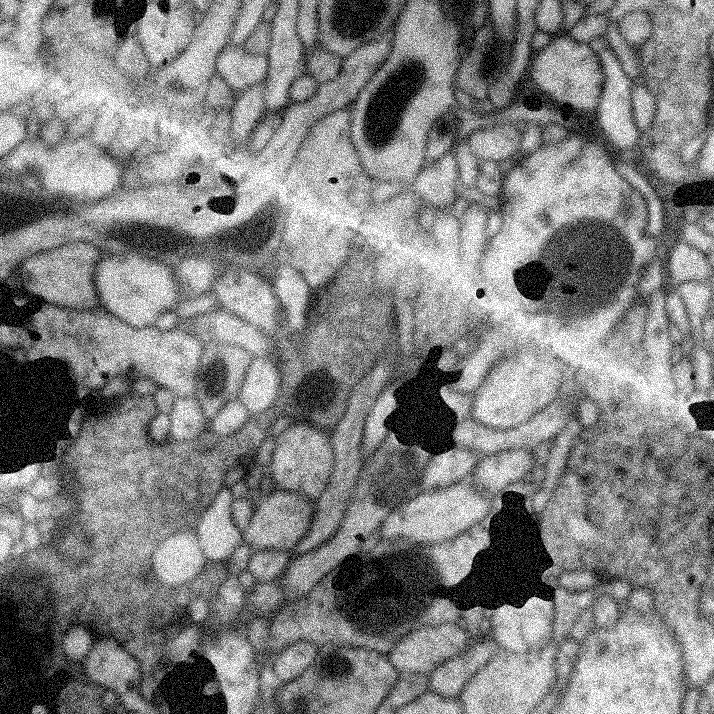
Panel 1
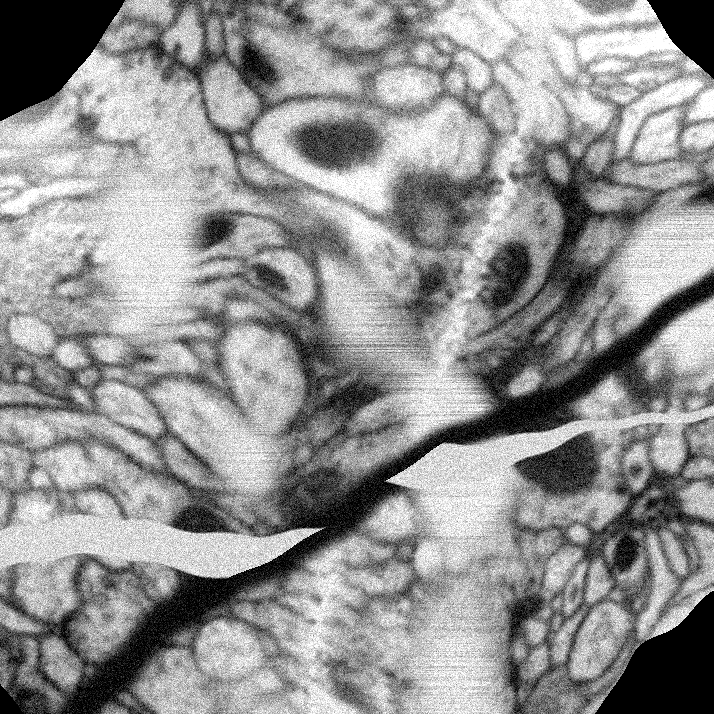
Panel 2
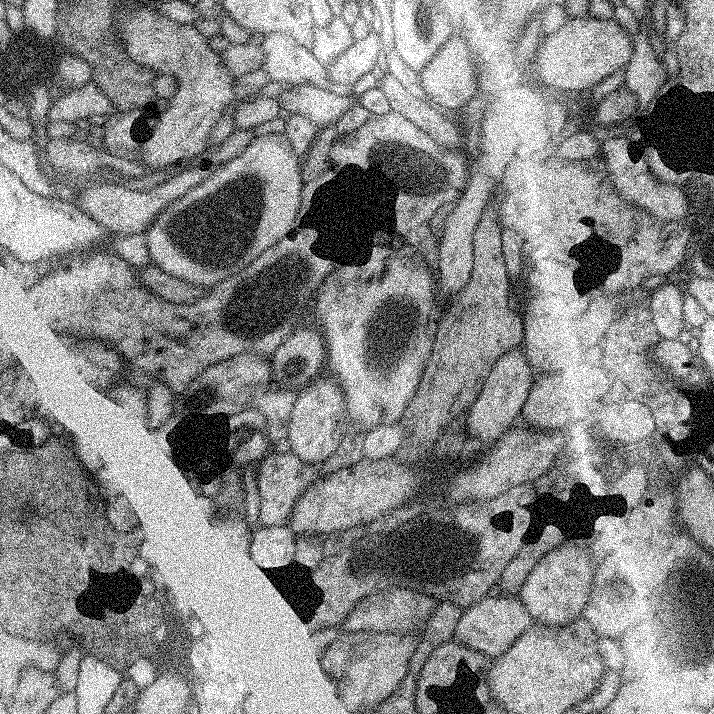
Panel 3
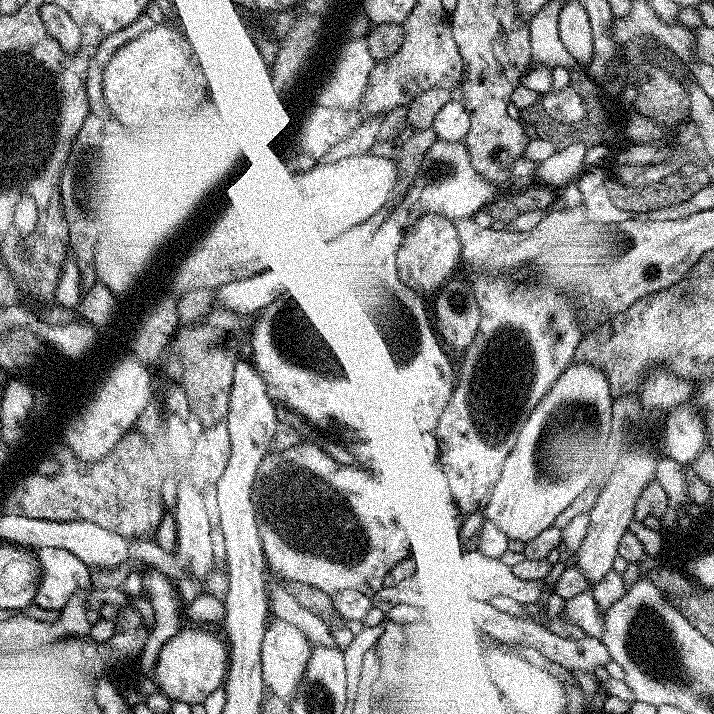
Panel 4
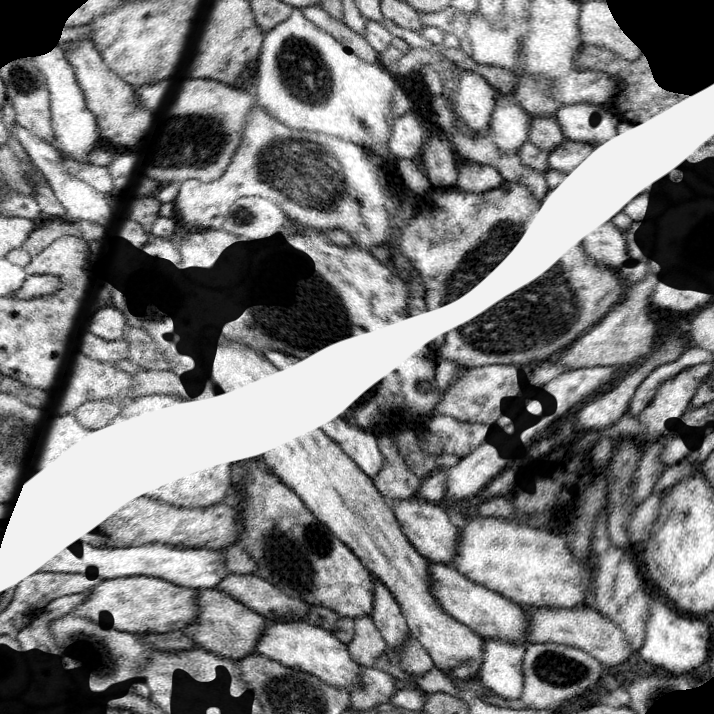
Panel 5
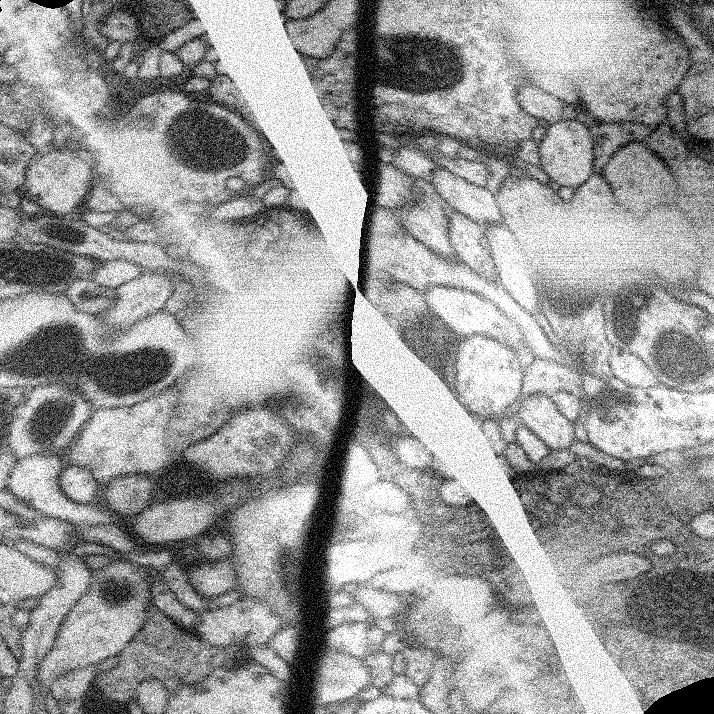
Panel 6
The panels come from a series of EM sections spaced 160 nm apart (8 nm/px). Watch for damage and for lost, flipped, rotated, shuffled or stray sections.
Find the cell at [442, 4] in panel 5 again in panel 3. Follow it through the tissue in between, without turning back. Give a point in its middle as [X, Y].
[239, 60]

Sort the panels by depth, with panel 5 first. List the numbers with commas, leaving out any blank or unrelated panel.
5, 4, 3, 2, 1, 6

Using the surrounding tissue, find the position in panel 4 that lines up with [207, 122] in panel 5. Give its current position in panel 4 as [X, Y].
[584, 291]

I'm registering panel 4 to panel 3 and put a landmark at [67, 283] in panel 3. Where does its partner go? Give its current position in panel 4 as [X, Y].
[688, 312]

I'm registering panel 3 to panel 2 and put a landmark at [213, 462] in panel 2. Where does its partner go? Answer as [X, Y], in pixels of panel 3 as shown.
[325, 522]

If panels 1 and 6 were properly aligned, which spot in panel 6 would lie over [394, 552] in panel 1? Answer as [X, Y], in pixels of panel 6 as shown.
[527, 275]

